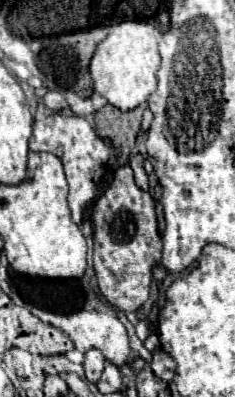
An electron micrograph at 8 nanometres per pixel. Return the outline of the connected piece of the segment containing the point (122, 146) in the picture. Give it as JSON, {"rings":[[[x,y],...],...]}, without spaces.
{"rings":[[[104,105],[100,111],[94,113],[94,121],[96,121],[96,135],[100,139],[108,139],[110,145],[114,145],[118,151],[114,167],[122,167],[128,161],[128,155],[134,149],[136,137],[140,133],[142,107],[122,113],[112,105]]]}

